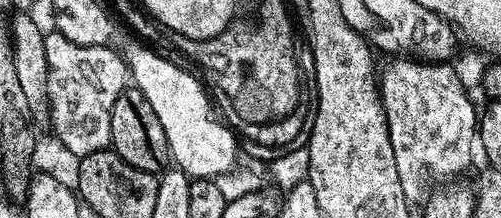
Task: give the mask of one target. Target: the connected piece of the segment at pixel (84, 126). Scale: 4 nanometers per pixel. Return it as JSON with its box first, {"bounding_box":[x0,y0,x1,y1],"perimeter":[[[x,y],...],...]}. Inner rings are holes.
{"bounding_box":[46,30,129,156],"perimeter":[[[49,30],[46,41],[46,65],[48,66],[48,105],[51,130],[71,153],[86,156],[105,150],[111,144],[110,113],[118,93],[129,82],[129,64],[125,56],[111,51],[111,46],[75,44],[60,31]]]}

